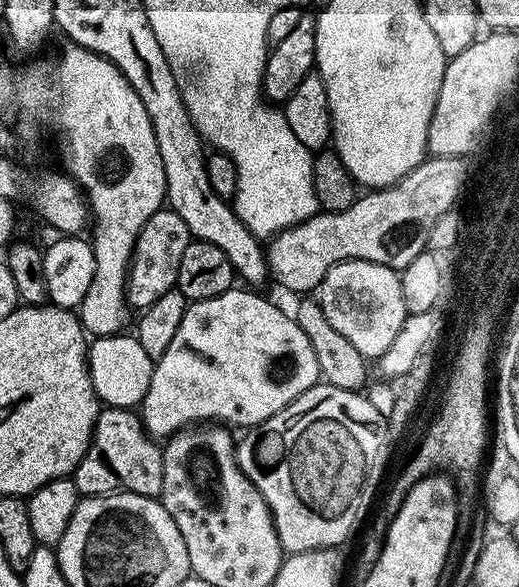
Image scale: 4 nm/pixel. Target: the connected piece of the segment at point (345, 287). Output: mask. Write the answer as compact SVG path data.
M341 261L328 271L320 286L320 304L328 323L367 359L377 359L392 347L404 327L408 310L399 270L371 261Z

